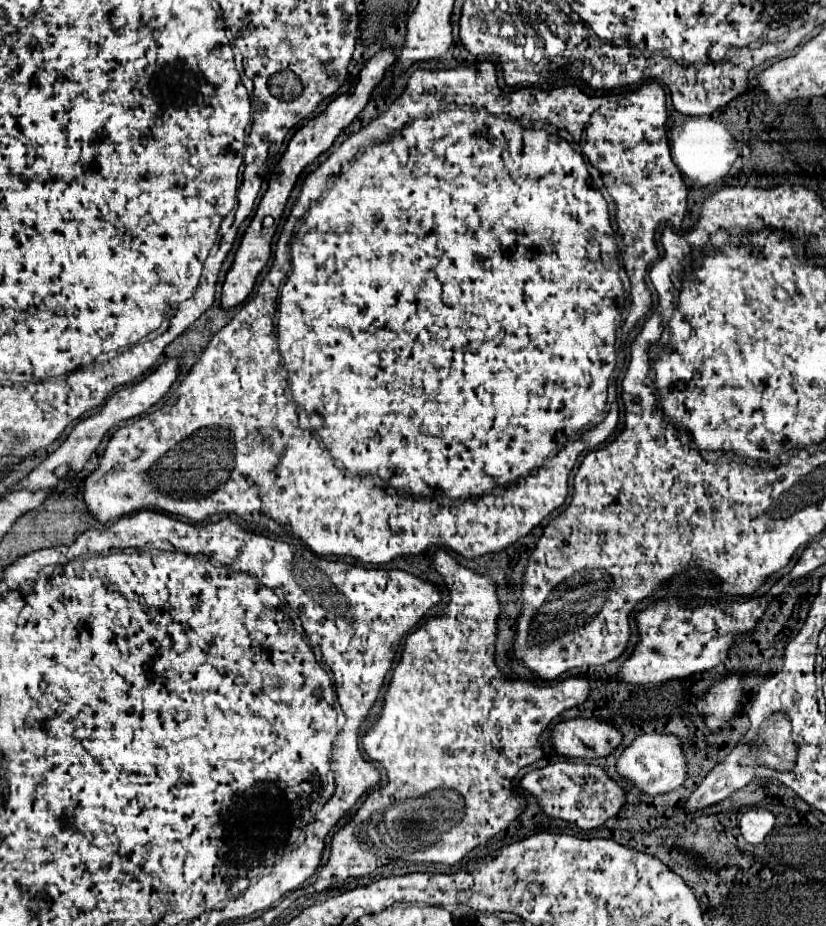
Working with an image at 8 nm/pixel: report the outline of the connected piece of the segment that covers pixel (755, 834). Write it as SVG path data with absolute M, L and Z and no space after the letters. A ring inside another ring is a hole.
M753 808L753 810L743 812L741 822L739 822L739 828L741 828L741 834L743 834L743 838L747 842L759 844L771 832L773 824L775 824L775 816L769 810Z

